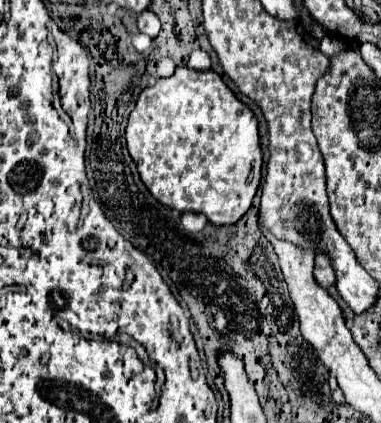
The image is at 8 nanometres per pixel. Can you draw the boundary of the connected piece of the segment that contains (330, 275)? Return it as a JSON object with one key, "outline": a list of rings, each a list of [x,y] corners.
{"outline":[[[322,253],[316,257],[316,265],[314,265],[314,279],[318,281],[318,285],[322,287],[330,287],[334,285],[334,271],[330,269],[330,261],[326,261],[326,257],[322,257]]]}

